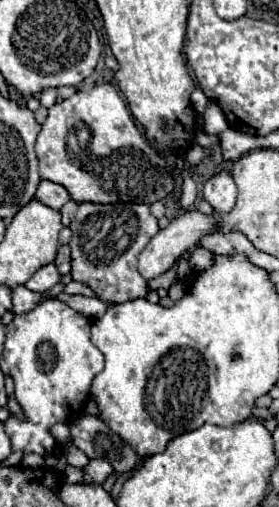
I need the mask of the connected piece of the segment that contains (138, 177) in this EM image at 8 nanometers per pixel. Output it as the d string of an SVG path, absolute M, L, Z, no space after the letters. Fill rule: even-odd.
M112 83L98 85L48 109L36 143L40 177L62 185L76 203L154 203L174 189L172 163L158 155L134 125L122 97Z

